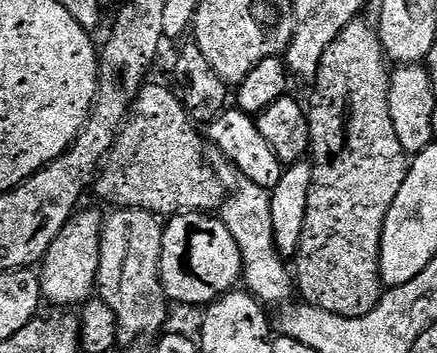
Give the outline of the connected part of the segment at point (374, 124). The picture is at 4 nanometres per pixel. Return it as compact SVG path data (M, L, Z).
M358 18L344 26L342 32L326 50L323 51L322 61L319 62L318 72L312 81L313 97L307 100L307 115L309 118L309 138L311 141L311 163L313 165L313 185L307 198L307 214L301 241L297 247L295 257L295 288L300 299L307 304L314 304L319 310L327 310L331 314L339 314L347 318L359 318L381 302L383 285L381 282L381 235L387 214L395 202L395 194L399 194L399 186L403 186L403 178L409 173L410 157L399 146L399 138L395 134L395 125L391 122L391 110L389 109L389 74L387 57L381 48L381 40L377 36L376 27L369 24L364 18Z

